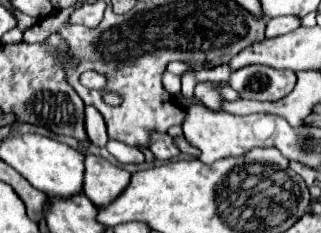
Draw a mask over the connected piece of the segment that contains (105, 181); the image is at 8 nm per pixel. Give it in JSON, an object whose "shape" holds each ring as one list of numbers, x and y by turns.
{"shape":[[86,156,86,174,84,174,84,188,82,192,96,204,104,206,116,200,120,192,128,186,128,178,132,176,120,166,110,164,100,156]]}

